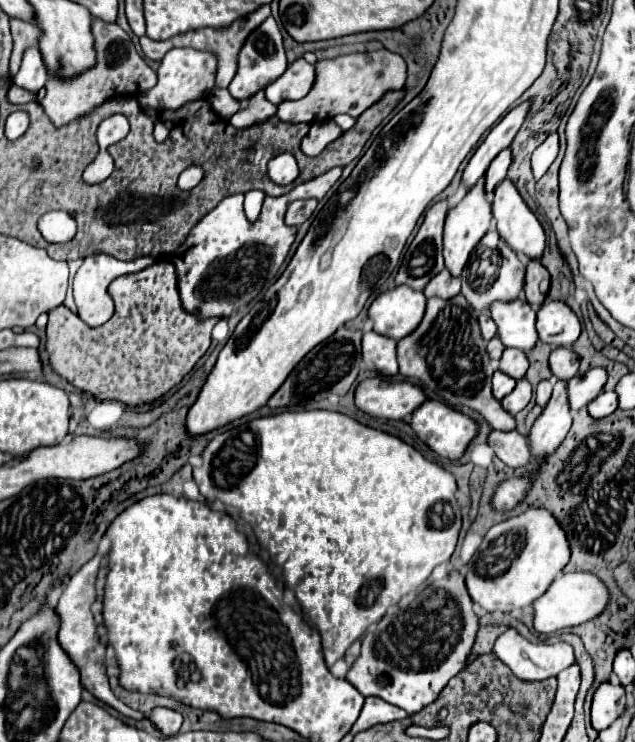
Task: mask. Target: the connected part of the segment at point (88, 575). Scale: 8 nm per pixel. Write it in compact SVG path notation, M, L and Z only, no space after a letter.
M97 552L75 576L71 576L71 580L67 582L59 604L57 604L57 614L61 616L61 630L59 630L59 644L63 646L63 650L71 656L71 660L79 666L81 670L81 682L83 686L101 702L113 706L117 712L141 720L143 714L131 710L129 706L125 706L121 700L115 698L115 694L109 688L109 680L107 680L107 672L105 672L105 650L107 646L101 644L99 636L97 636L97 622L93 620L93 612L91 612L91 604L97 600L97 590L95 590L95 582L97 582L97 570L101 566L103 560L103 552Z

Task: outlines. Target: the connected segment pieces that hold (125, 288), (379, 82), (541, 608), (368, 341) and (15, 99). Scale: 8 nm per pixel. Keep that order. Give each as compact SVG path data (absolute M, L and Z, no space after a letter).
M167 262L153 264L139 274L121 276L111 284L109 292L115 300L115 314L109 320L109 328L89 328L77 314L67 310L65 306L51 310L47 324L47 352L51 354L53 370L67 378L75 388L91 394L93 398L119 400L133 408L143 402L157 400L175 384L179 384L185 374L191 372L191 368L211 344L211 330L217 324L217 318L199 320L197 316L183 312L179 304L175 266Z
M377 50L377 52L365 52L365 54L347 54L337 56L331 60L319 60L315 64L317 78L315 88L303 98L287 104L279 104L277 116L283 122L307 122L307 124L319 124L327 122L337 114L349 114L353 118L359 118L367 108L377 104L387 92L403 90L407 80L407 64L399 54L393 54L389 50Z
M575 572L575 574L559 574L549 590L535 600L535 630L541 634L559 632L563 628L571 628L583 624L587 620L597 618L609 604L607 586L591 572Z
M377 332L363 334L363 362L369 370L377 370L385 376L395 376L399 372L395 358L397 342L393 338L381 336Z
M11 86L7 92L7 100L11 100L11 104L27 104L37 100L37 96L31 96L31 92L23 92L23 88Z

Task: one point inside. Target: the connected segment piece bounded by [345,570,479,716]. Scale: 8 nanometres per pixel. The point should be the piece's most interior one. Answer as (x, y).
(420, 646)

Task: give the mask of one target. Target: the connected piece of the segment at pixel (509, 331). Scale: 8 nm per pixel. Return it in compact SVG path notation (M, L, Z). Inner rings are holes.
M525 298L511 302L493 302L489 306L489 312L499 328L497 336L507 348L519 348L527 352L539 340L535 330L535 312Z

